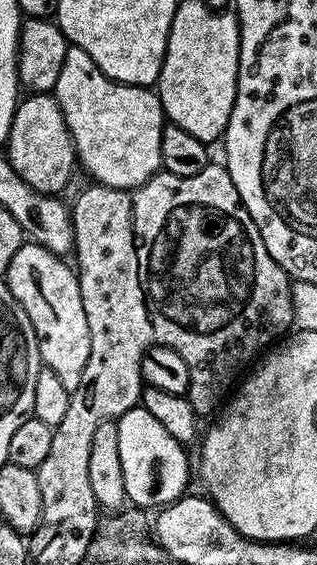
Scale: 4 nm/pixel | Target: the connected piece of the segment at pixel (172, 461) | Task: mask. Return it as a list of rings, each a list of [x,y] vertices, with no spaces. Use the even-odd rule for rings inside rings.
[[[143,407],[125,411],[118,417],[121,475],[125,475],[125,495],[132,506],[151,511],[170,505],[188,492],[187,452],[179,441],[165,431],[159,419],[155,419]]]

